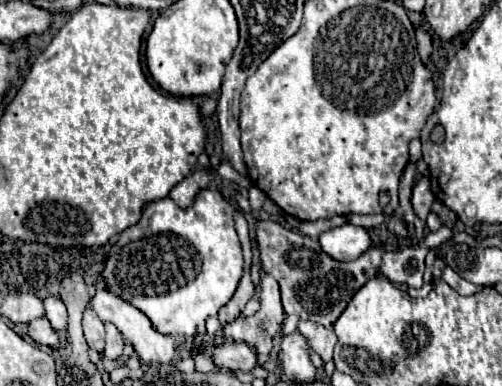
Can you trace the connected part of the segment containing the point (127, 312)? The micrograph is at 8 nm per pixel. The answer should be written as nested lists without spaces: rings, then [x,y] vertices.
[[[95,284],[95,296],[91,298],[91,306],[103,322],[113,322],[121,330],[123,340],[135,346],[143,364],[171,364],[173,362],[175,338],[153,330],[153,324],[149,322],[149,318],[145,318],[145,314],[141,314],[141,310],[137,310],[135,306],[129,306],[129,302],[125,302],[123,298],[117,298],[113,290],[109,290],[109,286]]]

